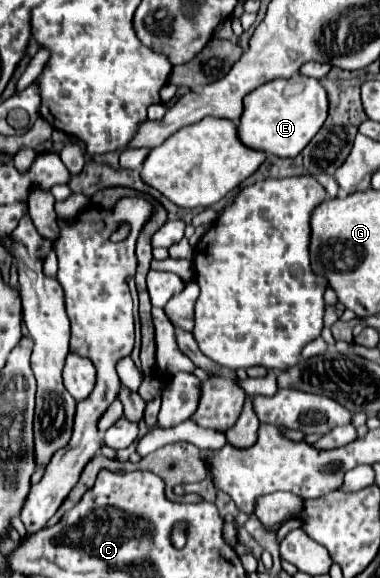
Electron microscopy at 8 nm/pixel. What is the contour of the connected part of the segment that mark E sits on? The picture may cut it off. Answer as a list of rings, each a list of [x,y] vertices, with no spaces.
[[[295,74],[287,80],[273,80],[249,92],[243,100],[243,116],[237,124],[237,138],[243,146],[275,154],[281,158],[297,156],[317,134],[327,118],[327,94],[319,80]]]

